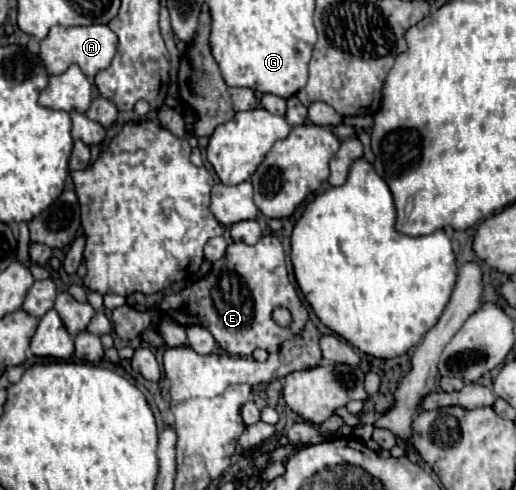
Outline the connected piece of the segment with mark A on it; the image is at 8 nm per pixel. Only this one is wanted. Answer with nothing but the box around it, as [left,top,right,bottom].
[39,24,117,78]

